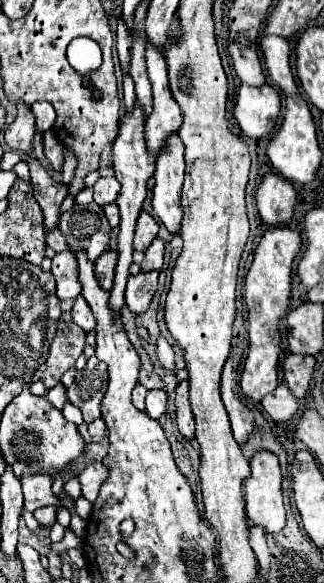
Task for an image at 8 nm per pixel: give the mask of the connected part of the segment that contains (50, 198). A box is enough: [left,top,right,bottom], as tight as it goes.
[27,158,68,231]

